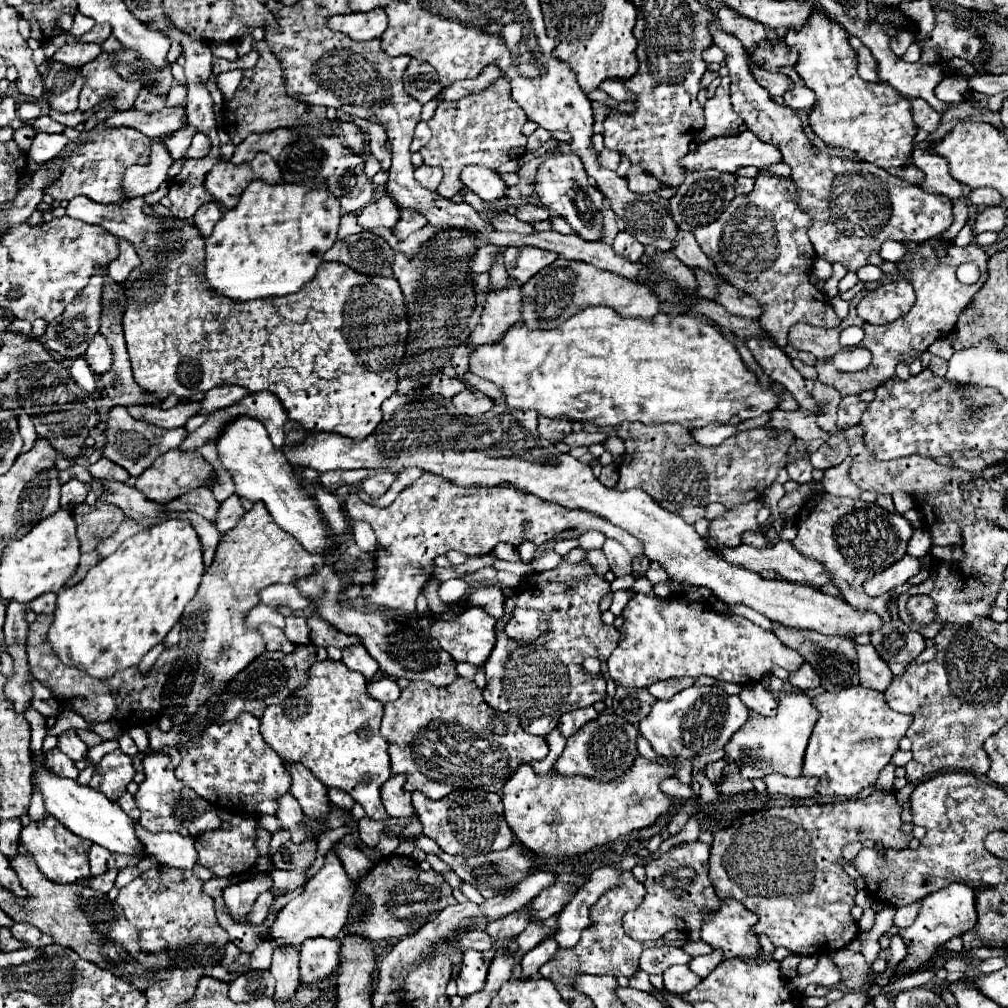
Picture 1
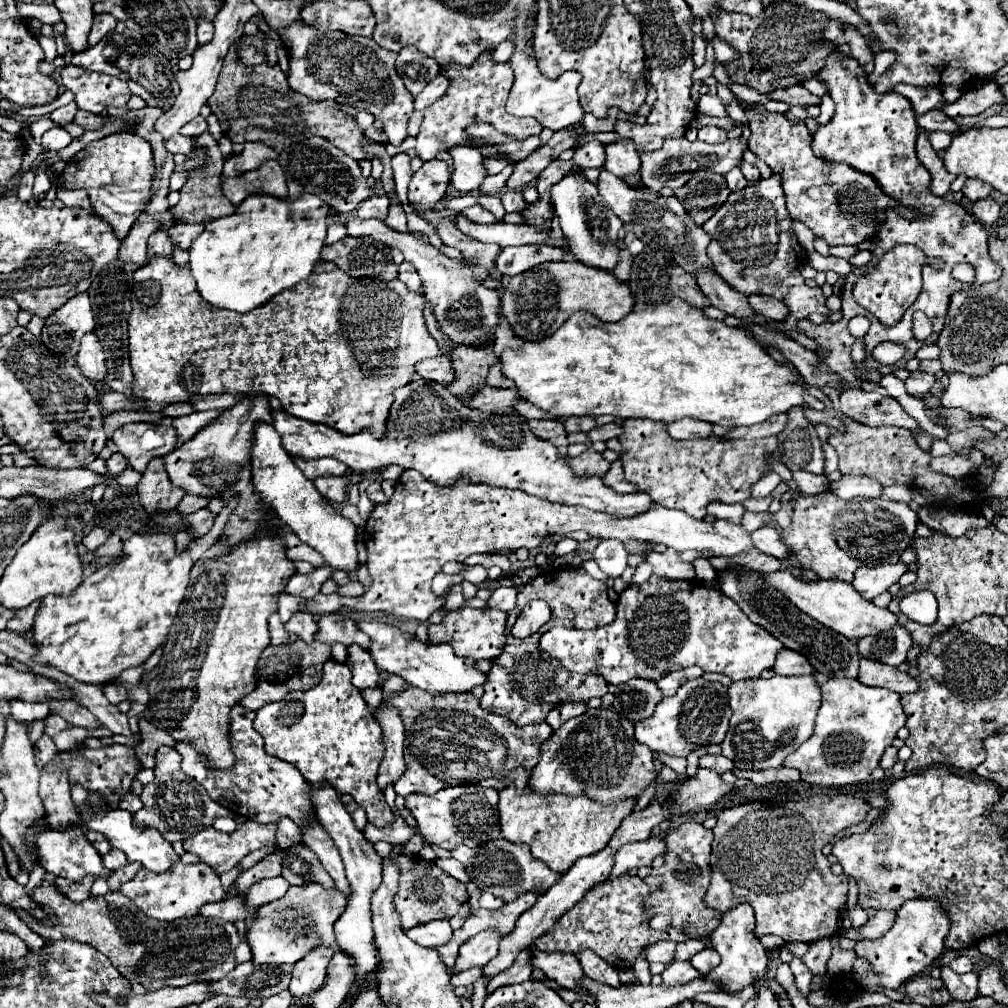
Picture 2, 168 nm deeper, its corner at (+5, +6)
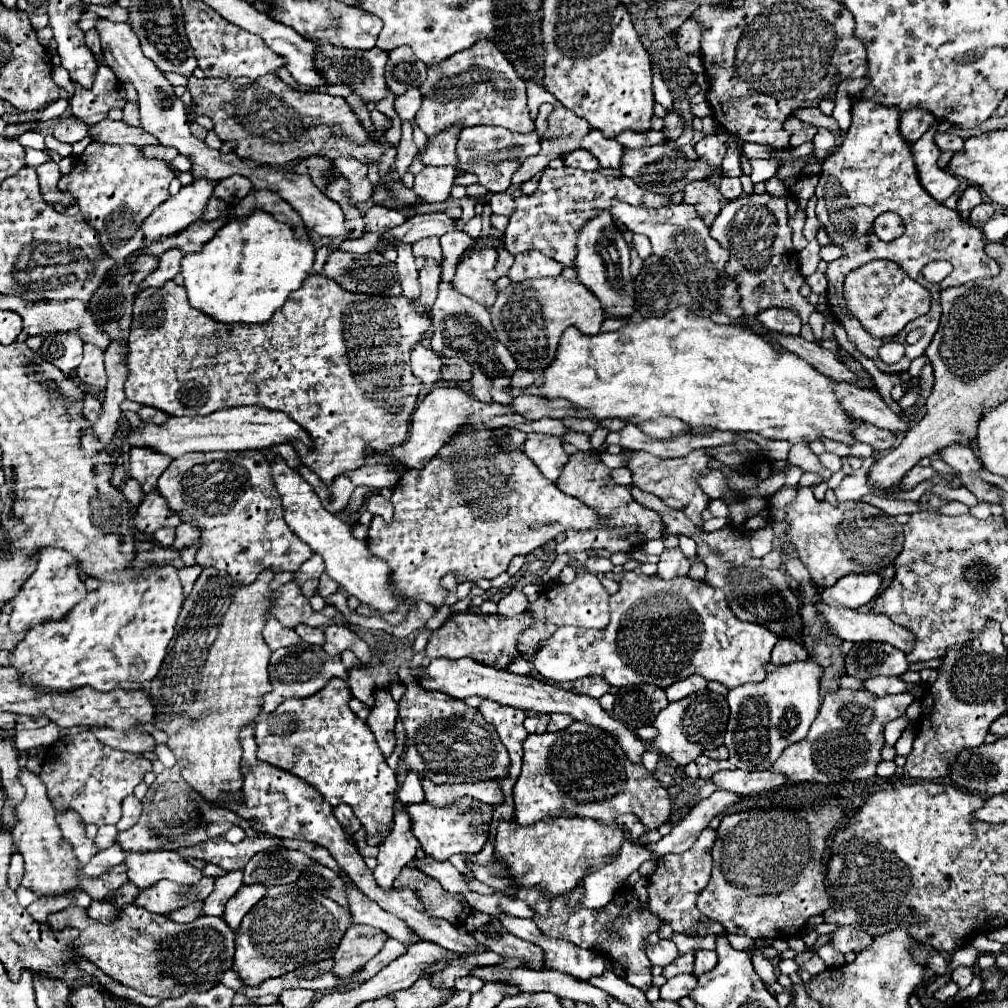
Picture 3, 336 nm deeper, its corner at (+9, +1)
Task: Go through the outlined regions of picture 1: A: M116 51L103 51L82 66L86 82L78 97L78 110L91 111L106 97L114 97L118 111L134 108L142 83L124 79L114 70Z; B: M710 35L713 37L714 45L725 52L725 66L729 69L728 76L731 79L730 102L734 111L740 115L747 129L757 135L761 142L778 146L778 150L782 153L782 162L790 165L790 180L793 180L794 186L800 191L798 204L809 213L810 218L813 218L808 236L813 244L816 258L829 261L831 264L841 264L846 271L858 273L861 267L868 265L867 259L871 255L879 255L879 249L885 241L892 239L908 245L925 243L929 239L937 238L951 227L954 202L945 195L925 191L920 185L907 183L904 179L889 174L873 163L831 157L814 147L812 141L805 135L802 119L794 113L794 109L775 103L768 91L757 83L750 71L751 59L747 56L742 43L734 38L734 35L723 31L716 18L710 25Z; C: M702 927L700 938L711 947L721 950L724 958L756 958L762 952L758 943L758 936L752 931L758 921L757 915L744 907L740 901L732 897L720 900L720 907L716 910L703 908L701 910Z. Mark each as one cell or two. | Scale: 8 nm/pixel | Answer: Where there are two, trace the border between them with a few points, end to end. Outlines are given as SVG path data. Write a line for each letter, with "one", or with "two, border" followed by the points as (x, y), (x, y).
A: one
B: one
C: one

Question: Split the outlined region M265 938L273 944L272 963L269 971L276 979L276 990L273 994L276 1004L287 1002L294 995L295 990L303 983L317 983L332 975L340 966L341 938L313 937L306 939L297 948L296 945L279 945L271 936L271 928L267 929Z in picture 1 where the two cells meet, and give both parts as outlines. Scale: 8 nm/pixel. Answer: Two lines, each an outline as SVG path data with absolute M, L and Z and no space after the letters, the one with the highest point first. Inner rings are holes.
M267 929L265 938L273 944L272 963L269 971L276 979L276 990L273 994L276 1004L287 1002L300 985L300 948L296 945L279 945Z
M313 937L300 945L300 982L317 983L340 966L341 938Z

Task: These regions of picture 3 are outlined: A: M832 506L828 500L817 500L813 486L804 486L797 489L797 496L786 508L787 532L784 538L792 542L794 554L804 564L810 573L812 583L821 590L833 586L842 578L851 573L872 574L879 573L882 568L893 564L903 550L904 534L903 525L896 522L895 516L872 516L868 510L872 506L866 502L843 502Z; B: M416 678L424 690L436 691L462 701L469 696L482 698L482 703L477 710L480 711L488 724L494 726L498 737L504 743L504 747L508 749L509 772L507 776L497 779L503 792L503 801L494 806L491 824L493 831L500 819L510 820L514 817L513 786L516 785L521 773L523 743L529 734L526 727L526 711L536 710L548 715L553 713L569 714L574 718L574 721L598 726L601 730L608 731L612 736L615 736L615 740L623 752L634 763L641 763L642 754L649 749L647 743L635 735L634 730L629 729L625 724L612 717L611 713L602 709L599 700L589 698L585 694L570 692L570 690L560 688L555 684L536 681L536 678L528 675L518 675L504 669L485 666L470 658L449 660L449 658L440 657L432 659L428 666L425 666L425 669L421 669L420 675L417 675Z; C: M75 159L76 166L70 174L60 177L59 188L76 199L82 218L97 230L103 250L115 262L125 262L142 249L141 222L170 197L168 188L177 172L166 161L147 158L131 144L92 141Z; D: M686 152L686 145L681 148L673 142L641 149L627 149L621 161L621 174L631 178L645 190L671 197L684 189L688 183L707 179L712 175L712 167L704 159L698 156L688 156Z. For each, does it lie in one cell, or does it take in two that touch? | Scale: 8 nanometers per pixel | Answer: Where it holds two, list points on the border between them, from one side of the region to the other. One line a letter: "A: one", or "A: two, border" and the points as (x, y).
A: one
B: two, border (482, 699), (487, 698), (526, 710)
C: one
D: one

